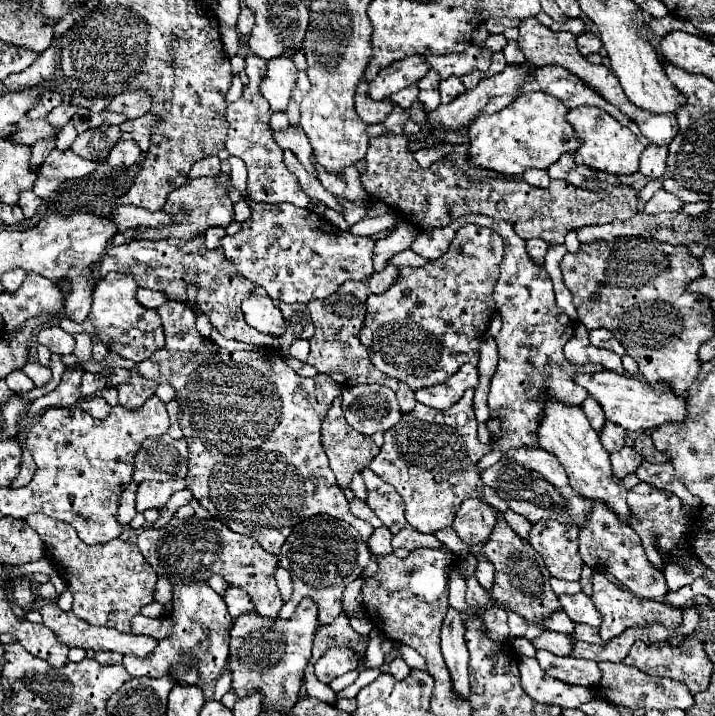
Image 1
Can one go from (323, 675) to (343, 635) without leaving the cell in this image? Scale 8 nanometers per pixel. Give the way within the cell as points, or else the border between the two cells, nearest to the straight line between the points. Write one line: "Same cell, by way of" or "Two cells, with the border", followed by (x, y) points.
Two cells, with the border (325, 653), (331, 647), (351, 648), (354, 652), (356, 652), (356, 656), (359, 657), (360, 666)

